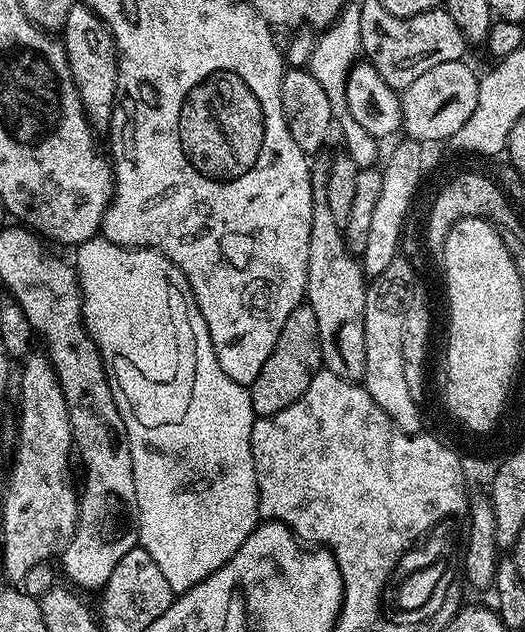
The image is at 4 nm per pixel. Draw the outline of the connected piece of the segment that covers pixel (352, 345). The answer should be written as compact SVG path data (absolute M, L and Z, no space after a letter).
M314 160L311 165L313 210L311 211L311 243L305 296L319 322L321 363L339 379L360 382L365 376L367 354L363 344L363 311L367 278L361 262L345 246L345 235L327 207L330 162Z

